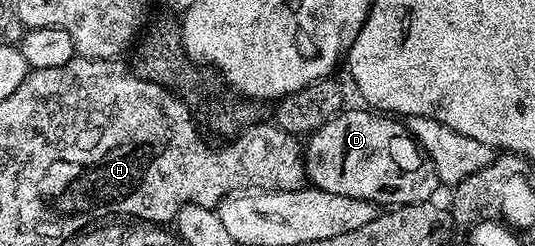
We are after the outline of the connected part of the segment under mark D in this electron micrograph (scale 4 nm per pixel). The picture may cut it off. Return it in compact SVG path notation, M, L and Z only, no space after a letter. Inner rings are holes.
M370 108L361 109L343 109L305 139L306 177L313 189L336 196L363 198L375 204L387 202L385 205L390 208L431 201L435 197L434 165L418 149L410 131L397 117ZM381 174L394 178L394 186L377 186Z

